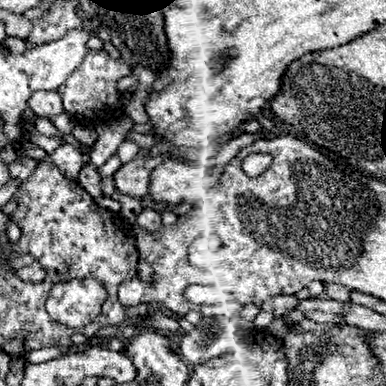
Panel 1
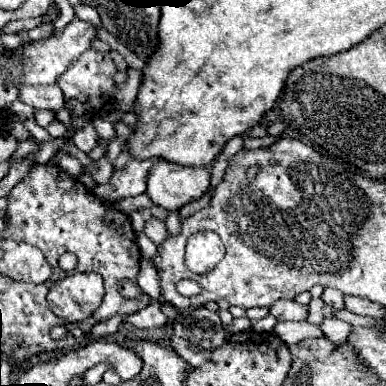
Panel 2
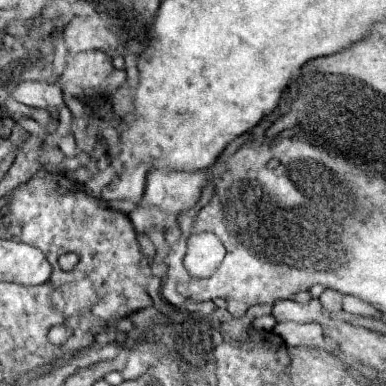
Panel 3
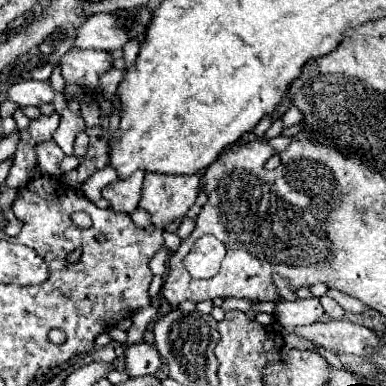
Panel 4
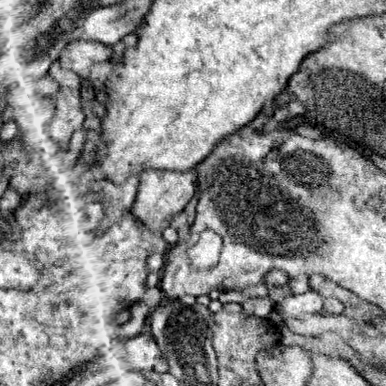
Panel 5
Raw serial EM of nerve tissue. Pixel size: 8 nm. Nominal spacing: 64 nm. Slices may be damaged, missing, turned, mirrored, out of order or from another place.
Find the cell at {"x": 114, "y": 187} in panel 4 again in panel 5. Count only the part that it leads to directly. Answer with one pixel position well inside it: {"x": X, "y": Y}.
{"x": 117, "y": 199}

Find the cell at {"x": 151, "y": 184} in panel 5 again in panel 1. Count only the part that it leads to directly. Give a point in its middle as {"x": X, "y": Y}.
{"x": 173, "y": 182}

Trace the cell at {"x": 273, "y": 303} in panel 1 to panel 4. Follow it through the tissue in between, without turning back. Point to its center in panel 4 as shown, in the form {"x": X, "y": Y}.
{"x": 302, "y": 313}

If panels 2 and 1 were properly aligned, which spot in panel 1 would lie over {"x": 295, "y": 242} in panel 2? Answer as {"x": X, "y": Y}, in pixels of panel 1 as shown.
{"x": 294, "y": 236}

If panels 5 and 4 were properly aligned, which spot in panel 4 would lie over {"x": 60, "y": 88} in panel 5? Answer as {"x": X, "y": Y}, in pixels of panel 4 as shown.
{"x": 62, "y": 94}

